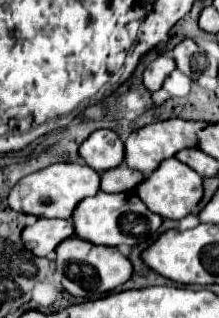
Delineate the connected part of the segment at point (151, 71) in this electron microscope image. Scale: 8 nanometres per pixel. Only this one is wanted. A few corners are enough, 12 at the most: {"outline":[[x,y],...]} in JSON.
{"outline":[[160,54],[144,70],[150,92],[162,88],[176,68],[174,58]]}

